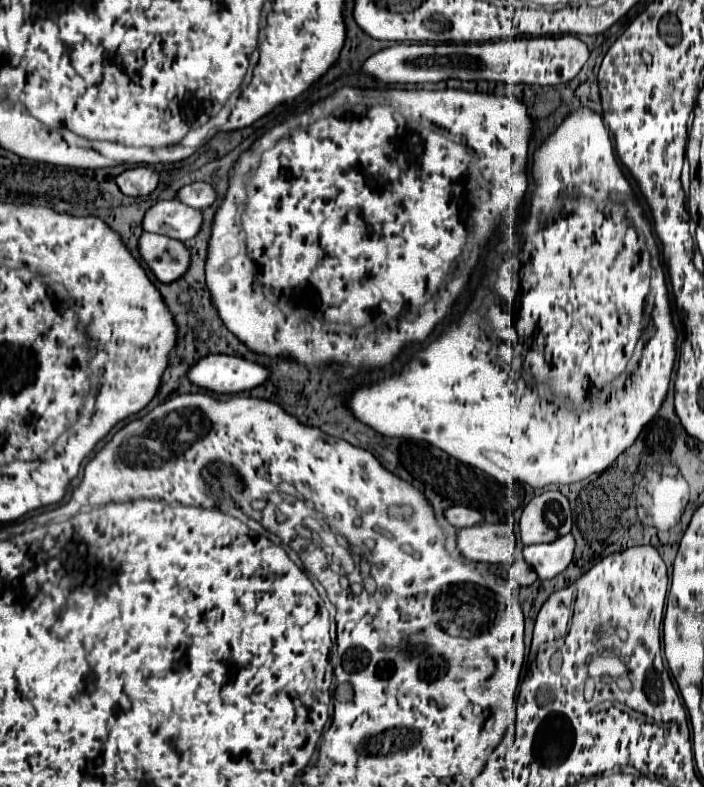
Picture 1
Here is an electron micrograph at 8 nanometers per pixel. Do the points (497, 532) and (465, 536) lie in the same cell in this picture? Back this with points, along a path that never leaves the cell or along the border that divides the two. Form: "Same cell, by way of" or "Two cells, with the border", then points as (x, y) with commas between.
Same cell, by way of (481, 534)

